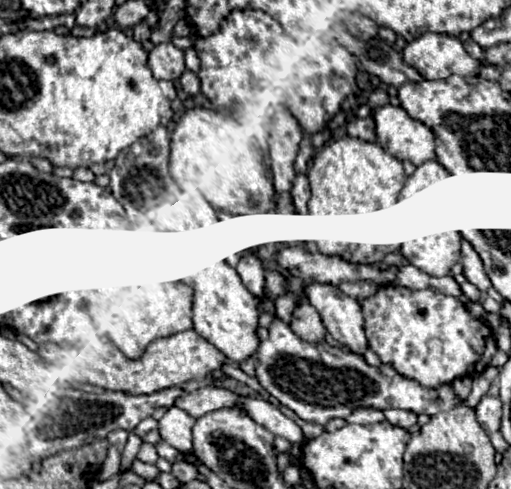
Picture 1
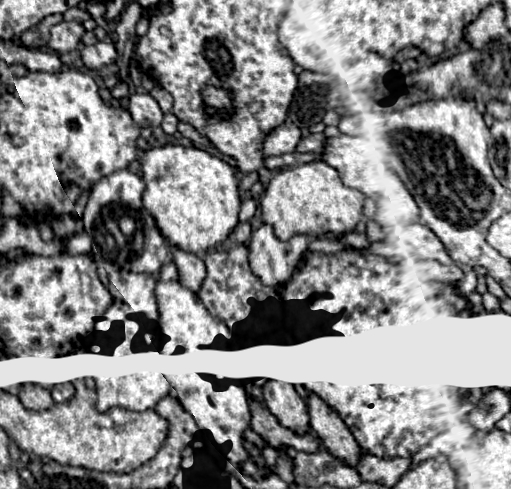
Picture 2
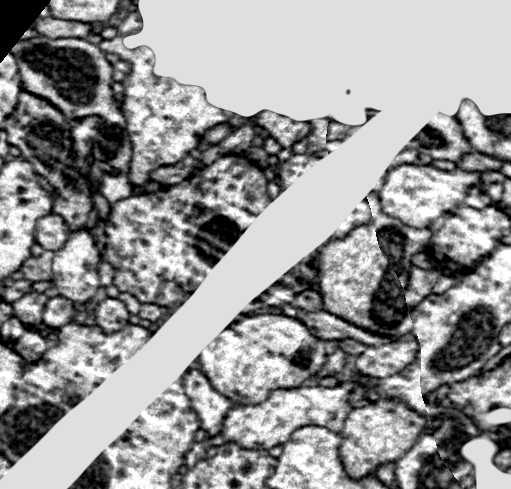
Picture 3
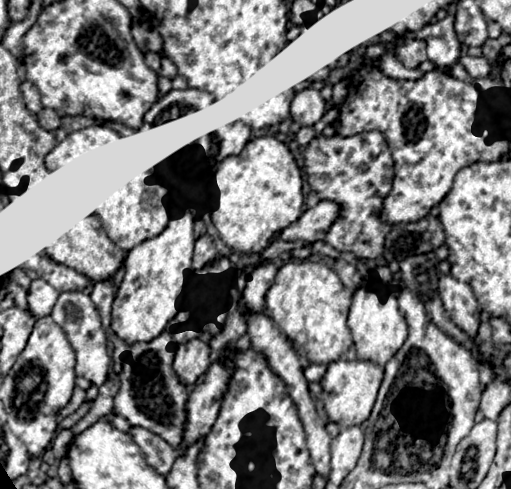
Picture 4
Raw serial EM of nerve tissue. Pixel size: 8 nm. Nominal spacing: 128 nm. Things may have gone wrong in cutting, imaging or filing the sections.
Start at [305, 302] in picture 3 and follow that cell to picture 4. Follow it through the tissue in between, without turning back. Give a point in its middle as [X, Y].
[257, 284]

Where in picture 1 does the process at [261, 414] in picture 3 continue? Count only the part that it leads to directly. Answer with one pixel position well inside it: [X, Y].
[226, 314]

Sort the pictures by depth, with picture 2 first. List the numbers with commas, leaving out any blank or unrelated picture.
2, 4, 1, 3

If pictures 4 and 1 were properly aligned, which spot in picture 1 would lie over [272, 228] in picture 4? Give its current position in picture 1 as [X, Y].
[266, 162]

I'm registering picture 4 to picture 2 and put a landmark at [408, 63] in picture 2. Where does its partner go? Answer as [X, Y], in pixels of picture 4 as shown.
[482, 327]

